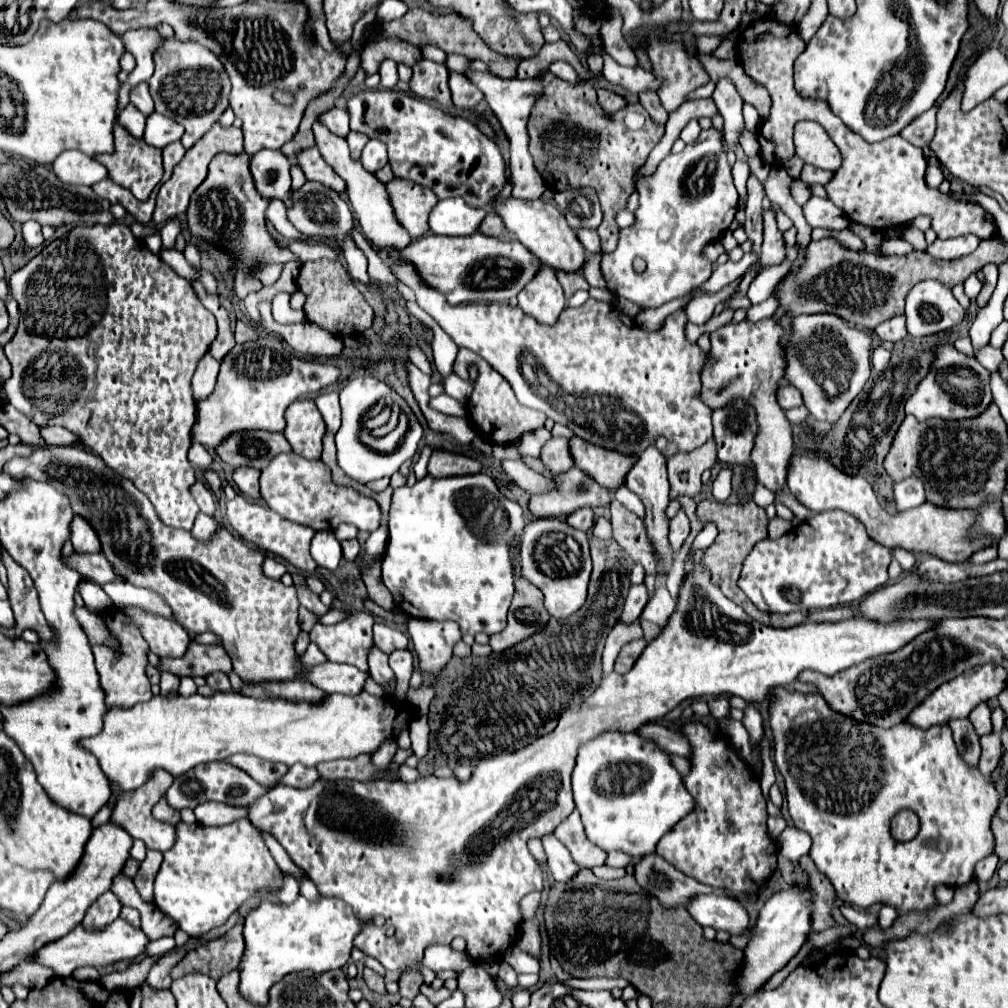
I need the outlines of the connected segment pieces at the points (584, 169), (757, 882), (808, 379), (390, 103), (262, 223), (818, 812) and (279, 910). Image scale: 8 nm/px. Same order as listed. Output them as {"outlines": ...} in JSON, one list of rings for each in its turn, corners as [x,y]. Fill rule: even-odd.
{"outlines":[[[[548,68],[540,70],[536,78],[542,84],[542,94],[534,102],[528,118],[530,156],[534,158],[534,166],[554,192],[586,186],[598,192],[604,212],[598,234],[604,252],[612,252],[618,246],[620,234],[616,214],[626,210],[628,198],[636,190],[634,174],[646,162],[650,150],[660,142],[664,128],[656,126],[640,104],[628,104],[624,108],[624,122],[620,118],[616,122],[614,116],[604,114],[590,84],[572,86],[554,76]]],[[[688,722],[680,732],[692,748],[690,774],[682,780],[696,808],[660,838],[656,854],[698,882],[728,890],[744,902],[744,894],[758,894],[776,870],[776,844],[768,838],[760,782],[724,734],[712,732],[702,722]]],[[[832,314],[796,316],[792,320],[792,336],[786,350],[786,380],[802,392],[804,406],[808,408],[810,416],[818,422],[838,422],[852,398],[870,378],[872,334],[848,328],[842,318]]],[[[364,90],[354,94],[348,100],[346,108],[350,112],[352,130],[362,132],[370,138],[378,138],[388,146],[388,162],[392,166],[394,176],[420,182],[420,186],[434,190],[440,200],[460,196],[472,208],[490,208],[508,182],[506,164],[498,146],[488,136],[484,136],[472,122],[460,116],[446,114],[444,110],[428,104],[426,100],[418,100],[416,96],[398,90]]],[[[216,154],[210,162],[210,170],[206,180],[198,186],[198,190],[190,198],[190,206],[186,210],[186,222],[192,236],[198,236],[212,246],[232,254],[234,276],[242,276],[242,272],[252,272],[254,268],[264,264],[286,264],[294,260],[294,254],[280,246],[270,232],[266,230],[266,206],[258,190],[254,188],[250,170],[248,170],[248,154]]],[[[776,686],[768,694],[768,714],[770,714],[770,728],[772,728],[772,746],[774,746],[774,762],[780,774],[784,776],[786,784],[786,802],[788,802],[788,812],[792,816],[792,822],[798,830],[804,830],[812,838],[812,848],[810,848],[810,858],[816,862],[818,870],[832,882],[836,896],[842,902],[850,902],[860,908],[868,908],[872,904],[886,904],[898,910],[898,914],[908,914],[908,912],[928,912],[930,908],[938,906],[938,900],[934,896],[934,890],[942,884],[946,886],[966,886],[976,880],[976,864],[984,860],[986,856],[994,854],[994,832],[992,832],[992,816],[998,812],[1002,794],[996,790],[992,780],[984,776],[976,766],[968,766],[964,758],[958,754],[956,744],[952,740],[952,732],[946,724],[942,726],[932,726],[928,730],[910,726],[906,722],[896,724],[892,728],[878,728],[866,722],[858,722],[850,716],[844,716],[840,712],[834,712],[828,708],[826,700],[820,694],[802,694],[794,690],[792,686]],[[902,808],[910,808],[920,816],[920,832],[916,838],[910,842],[898,842],[892,832],[890,832],[890,822],[896,812]]],[[[300,896],[292,904],[270,904],[262,902],[258,908],[252,910],[244,918],[244,954],[238,964],[240,984],[238,990],[244,1000],[248,1000],[254,1006],[266,1006],[268,1004],[268,990],[288,972],[324,972],[324,970],[336,970],[346,966],[352,950],[352,940],[360,932],[360,922],[354,918],[352,908],[348,908],[344,902],[336,898],[320,898],[318,902],[308,902],[304,896]]]]}

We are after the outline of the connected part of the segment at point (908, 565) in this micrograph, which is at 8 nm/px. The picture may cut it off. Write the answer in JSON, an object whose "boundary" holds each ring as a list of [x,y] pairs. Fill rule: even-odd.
{"boundary":[[[894,546],[894,548],[892,548],[892,554],[894,554],[894,558],[900,562],[900,566],[902,566],[906,572],[914,568],[914,564],[916,564],[916,554],[914,554],[912,550],[904,550],[904,548],[900,548],[900,546]]]}

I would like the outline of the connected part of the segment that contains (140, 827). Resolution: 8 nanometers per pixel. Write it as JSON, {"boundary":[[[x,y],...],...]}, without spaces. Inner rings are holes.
{"boundary":[[[156,770],[156,774],[152,776],[152,782],[146,782],[144,786],[140,786],[140,790],[132,790],[132,792],[122,792],[122,790],[116,790],[112,786],[112,794],[114,794],[114,812],[112,812],[112,820],[120,826],[124,826],[128,830],[128,834],[132,834],[132,838],[140,838],[146,842],[148,848],[152,850],[160,850],[160,852],[166,852],[168,848],[172,848],[172,842],[176,840],[176,832],[174,832],[174,826],[172,824],[166,824],[166,822],[160,822],[152,816],[152,808],[154,804],[160,800],[164,795],[168,787],[172,784],[172,776],[164,774],[164,770]]]}

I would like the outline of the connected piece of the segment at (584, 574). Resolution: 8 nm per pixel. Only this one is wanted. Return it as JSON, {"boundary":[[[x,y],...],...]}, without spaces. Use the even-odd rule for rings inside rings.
{"boundary":[[[534,518],[526,524],[524,532],[522,532],[522,546],[520,546],[520,564],[522,564],[522,576],[526,580],[530,580],[534,586],[540,588],[540,592],[544,594],[544,608],[548,610],[548,614],[552,618],[568,618],[572,616],[576,610],[580,610],[580,606],[584,604],[584,598],[588,594],[588,582],[590,582],[590,572],[592,572],[592,560],[590,560],[590,550],[588,550],[588,538],[584,532],[576,532],[576,530],[570,530],[570,526],[566,528],[564,522],[558,522],[558,520],[548,520],[548,518]],[[560,526],[564,526],[564,532],[566,534],[572,534],[574,540],[580,544],[582,548],[582,568],[574,574],[574,576],[568,576],[568,578],[556,578],[556,574],[548,574],[548,570],[541,570],[540,564],[536,562],[536,554],[534,554],[534,548],[536,548],[536,540],[544,534],[544,532],[556,532],[556,530],[562,530]]]}

